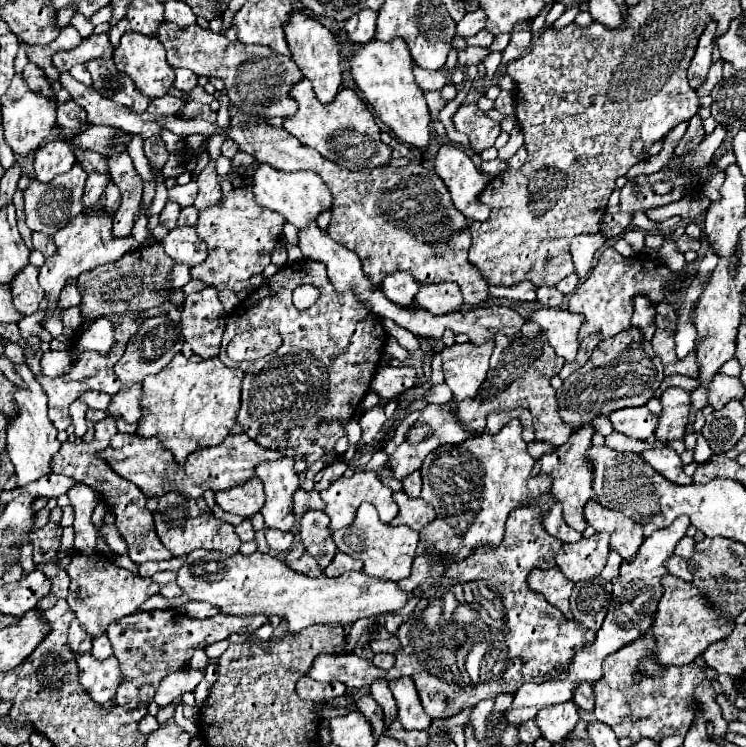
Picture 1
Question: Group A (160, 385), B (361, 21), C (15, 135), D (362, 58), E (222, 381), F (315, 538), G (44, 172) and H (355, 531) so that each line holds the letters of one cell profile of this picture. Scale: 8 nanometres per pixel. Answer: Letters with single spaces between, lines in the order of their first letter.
A E
B
C
D
F
G
H

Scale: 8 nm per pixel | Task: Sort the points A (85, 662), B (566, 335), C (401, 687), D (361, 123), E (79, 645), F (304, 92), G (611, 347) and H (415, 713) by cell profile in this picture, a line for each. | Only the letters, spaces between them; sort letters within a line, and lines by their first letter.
A
B
C H
D F
E
G

